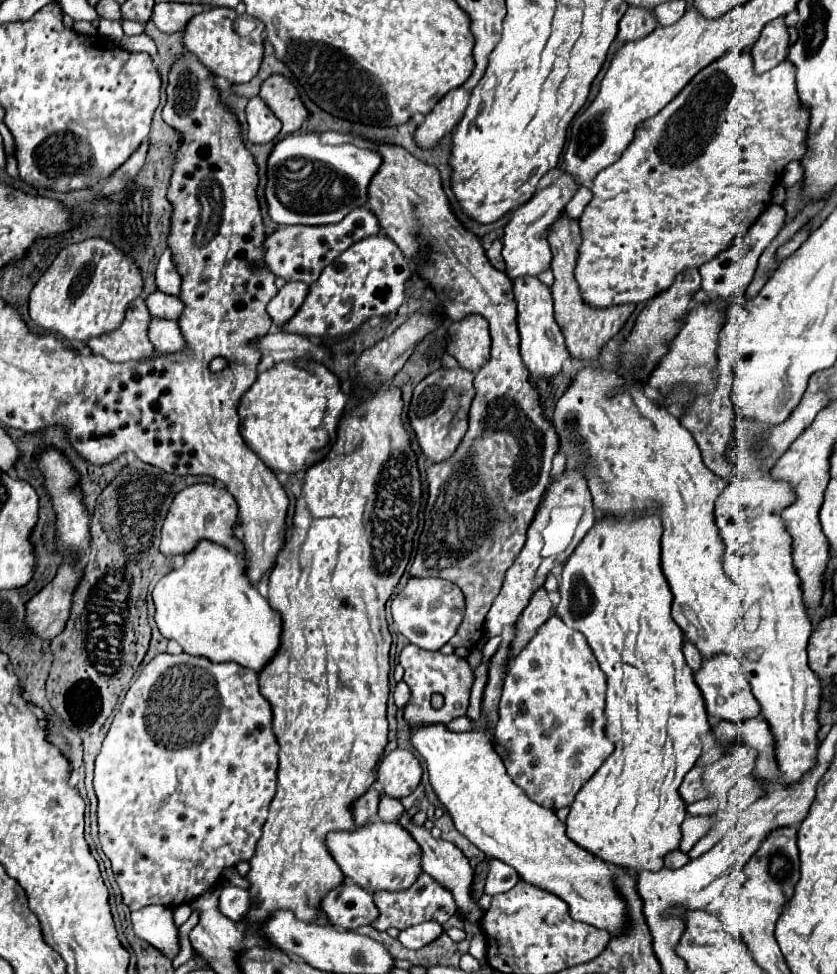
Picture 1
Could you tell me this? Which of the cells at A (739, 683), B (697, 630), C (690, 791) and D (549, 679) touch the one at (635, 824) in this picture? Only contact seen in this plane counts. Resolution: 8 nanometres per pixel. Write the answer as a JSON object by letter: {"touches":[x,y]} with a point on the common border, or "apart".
{"A":{"touches":[701,694]},"B":{"touches":[660,559]},"C":{"touches":[681,784]},"D":{"touches":[604,699]}}

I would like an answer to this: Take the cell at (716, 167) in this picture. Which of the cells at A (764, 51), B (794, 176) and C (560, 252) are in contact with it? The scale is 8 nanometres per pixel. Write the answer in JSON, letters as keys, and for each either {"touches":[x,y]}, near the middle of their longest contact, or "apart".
{"A":{"touches":[764,71]},"B":{"touches":[785,166]},"C":{"touches":[578,284]}}

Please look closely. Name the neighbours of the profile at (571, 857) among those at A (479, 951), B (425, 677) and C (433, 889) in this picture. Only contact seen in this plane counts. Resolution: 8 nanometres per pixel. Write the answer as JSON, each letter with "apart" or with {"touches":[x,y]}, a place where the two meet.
{"A":"apart","B":{"touches":[429,723]},"C":"apart"}

